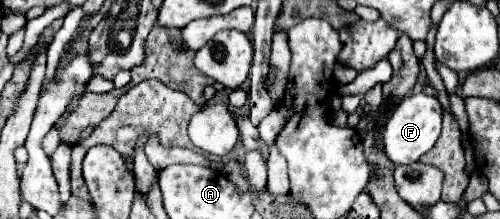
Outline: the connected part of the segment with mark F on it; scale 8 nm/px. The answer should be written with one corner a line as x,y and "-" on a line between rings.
412,94
402,100
400,106
394,108
392,116
386,120
386,128
382,134
384,152
390,158
390,162
398,166
406,166
412,162
418,162
422,154
426,154
440,136
442,126
443,108
434,96
428,94

